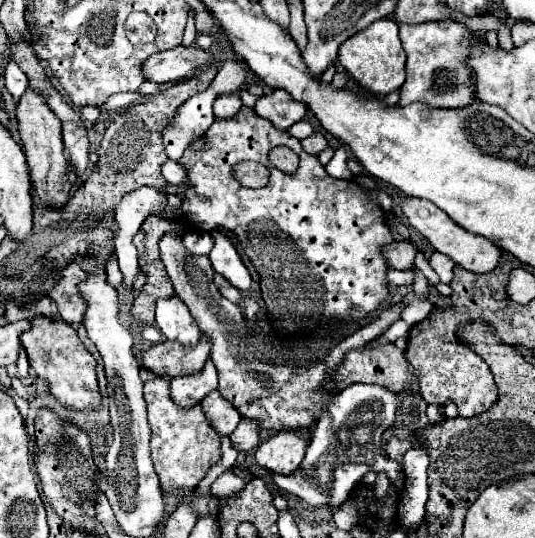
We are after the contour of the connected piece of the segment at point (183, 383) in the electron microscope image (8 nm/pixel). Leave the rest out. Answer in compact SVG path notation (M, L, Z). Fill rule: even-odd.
M211 360L205 362L201 374L171 380L173 400L183 406L187 406L187 404L191 406L195 402L201 402L215 388L217 388L217 372L215 372L215 366Z

